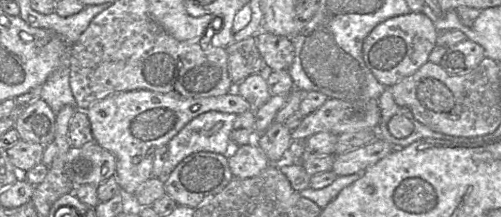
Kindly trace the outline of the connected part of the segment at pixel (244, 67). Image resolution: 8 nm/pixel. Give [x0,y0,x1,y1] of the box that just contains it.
[227,37,268,88]

